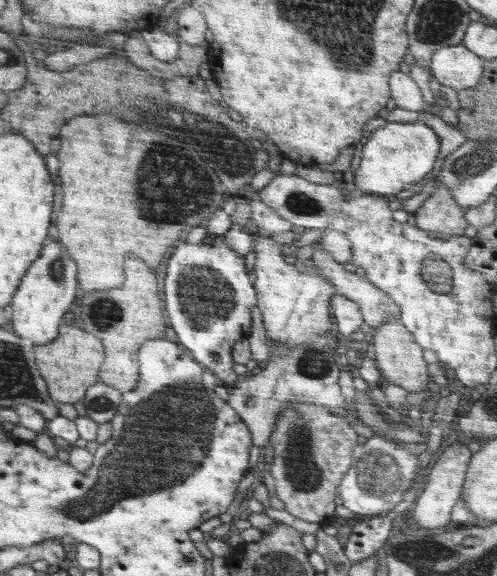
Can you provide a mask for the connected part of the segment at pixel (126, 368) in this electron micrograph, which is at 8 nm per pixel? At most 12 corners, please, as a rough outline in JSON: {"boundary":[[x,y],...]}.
{"boundary":[[125,258],[125,286],[95,290],[77,320],[109,350],[101,382],[136,388],[137,350],[167,330],[157,278]]}

